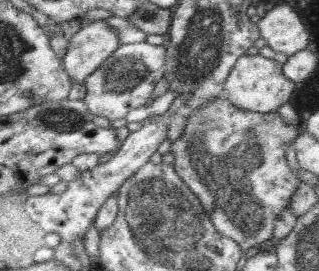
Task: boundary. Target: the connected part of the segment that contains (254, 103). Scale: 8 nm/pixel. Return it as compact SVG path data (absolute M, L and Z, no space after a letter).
M259 54L240 56L223 84L223 97L247 112L277 112L281 104L291 100L296 85L283 75L282 68L283 63Z

